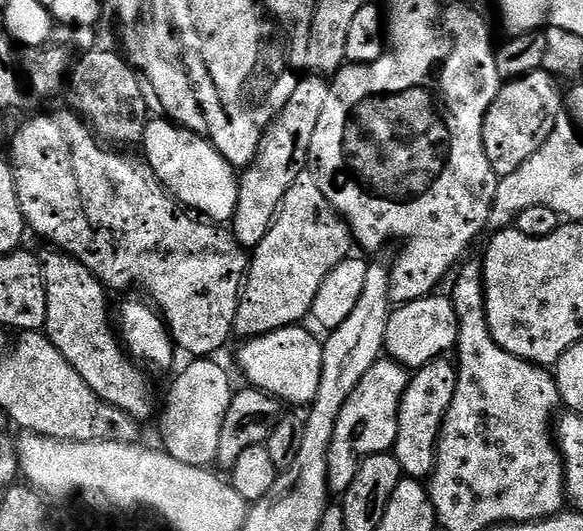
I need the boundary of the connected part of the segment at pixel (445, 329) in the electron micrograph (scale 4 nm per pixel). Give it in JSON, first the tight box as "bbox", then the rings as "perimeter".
{"bbox":[385,295,459,371],"perimeter":[[[432,295],[410,301],[392,308],[385,327],[386,356],[396,361],[408,371],[420,369],[430,361],[440,360],[447,352],[454,350],[459,343],[459,324],[457,311],[453,307],[450,296]]]}

